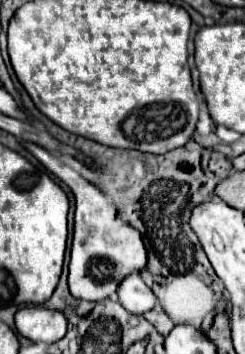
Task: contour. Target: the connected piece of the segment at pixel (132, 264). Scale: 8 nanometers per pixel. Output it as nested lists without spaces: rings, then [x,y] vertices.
[[[23,143],[41,165],[59,177],[75,195],[75,225],[73,225],[73,245],[71,245],[71,263],[69,263],[69,291],[75,299],[85,301],[103,301],[117,293],[117,285],[129,277],[129,273],[141,273],[147,265],[147,251],[141,241],[141,233],[117,215],[107,197],[85,177],[65,165],[61,159],[53,157],[39,145]]]

